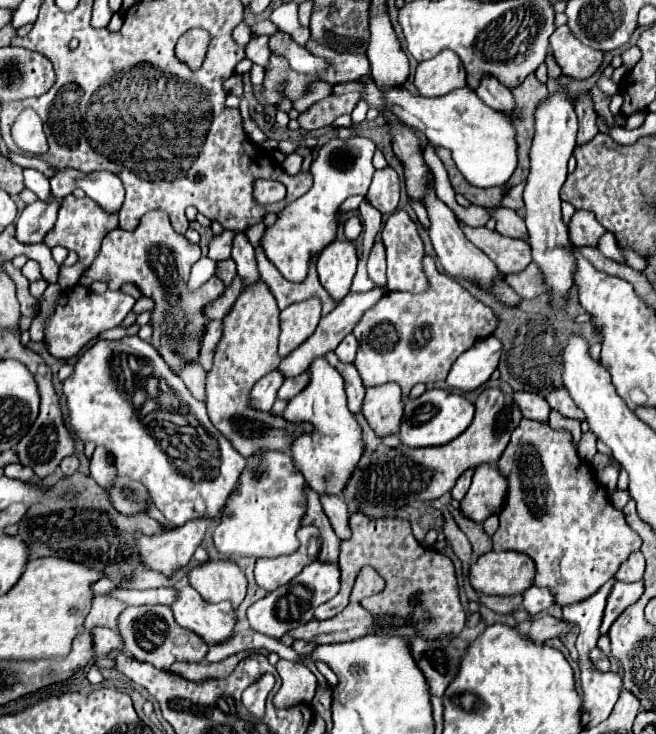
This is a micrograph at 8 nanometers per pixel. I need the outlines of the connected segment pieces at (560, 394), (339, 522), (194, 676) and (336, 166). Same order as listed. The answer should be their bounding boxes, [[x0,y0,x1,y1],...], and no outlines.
[[547,389,585,421],[321,495,351,539],[169,651,249,681],[261,135,375,283]]

